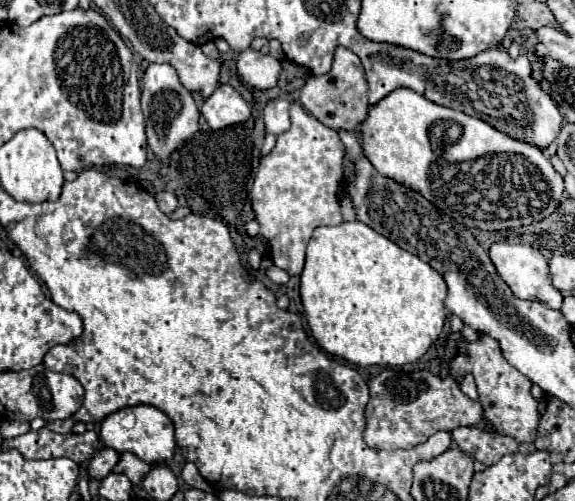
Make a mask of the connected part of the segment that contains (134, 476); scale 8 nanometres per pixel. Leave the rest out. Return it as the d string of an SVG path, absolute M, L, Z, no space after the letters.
M122 453L118 465L114 467L116 473L124 473L134 485L138 485L144 479L144 473L148 473L148 469L150 469L150 465L144 463L144 461L140 461L132 453Z

